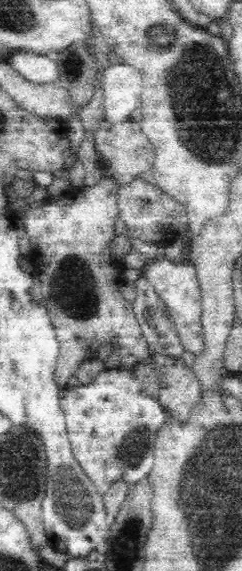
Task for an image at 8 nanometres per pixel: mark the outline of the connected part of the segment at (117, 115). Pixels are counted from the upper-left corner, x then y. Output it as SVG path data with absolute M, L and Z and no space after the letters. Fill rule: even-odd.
M129 64L111 65L105 68L104 71L105 111L103 114L111 123L119 123L130 118L130 113L139 105L141 76L139 70Z

